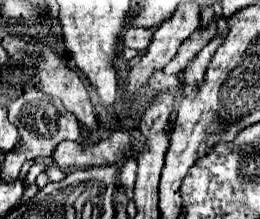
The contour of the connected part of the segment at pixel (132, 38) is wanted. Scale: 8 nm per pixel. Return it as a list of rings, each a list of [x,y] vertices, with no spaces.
[[[127,28],[121,36],[123,46],[135,48],[135,50],[145,50],[153,42],[155,28]]]

